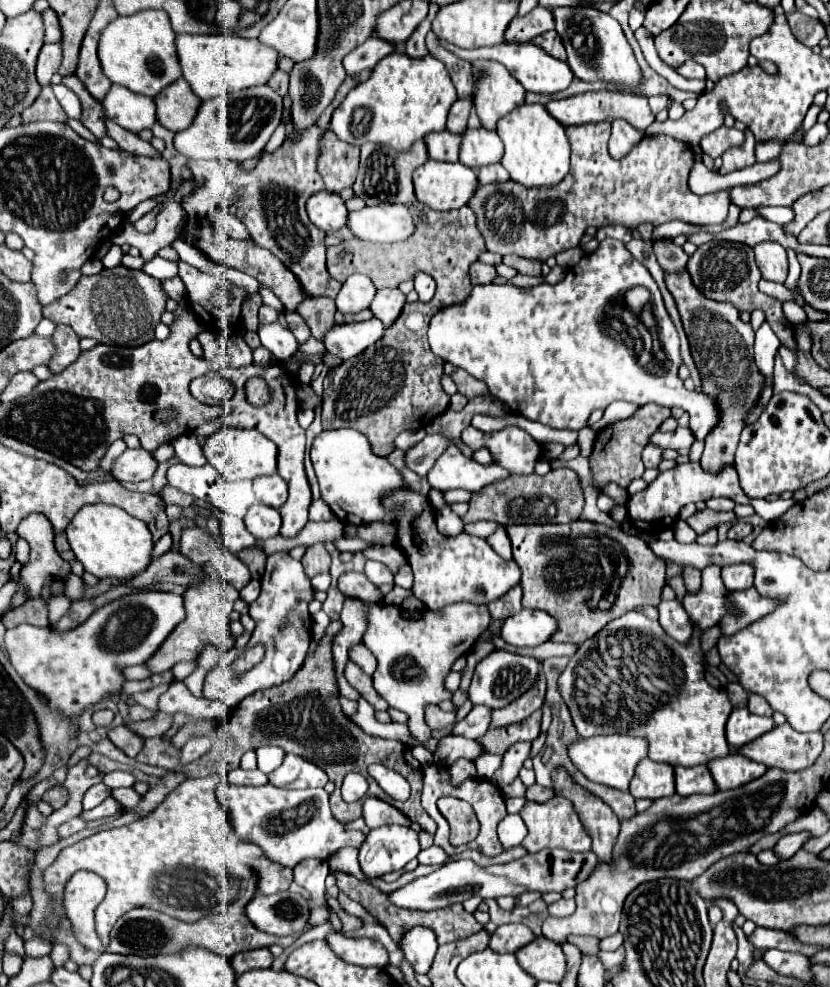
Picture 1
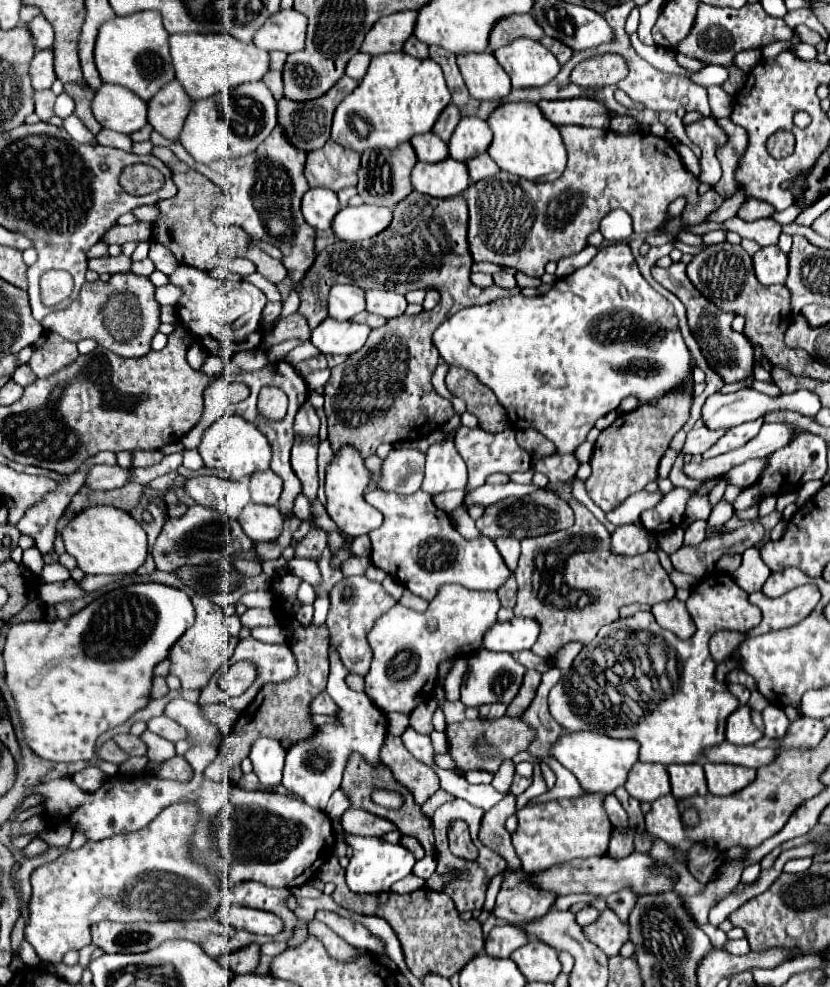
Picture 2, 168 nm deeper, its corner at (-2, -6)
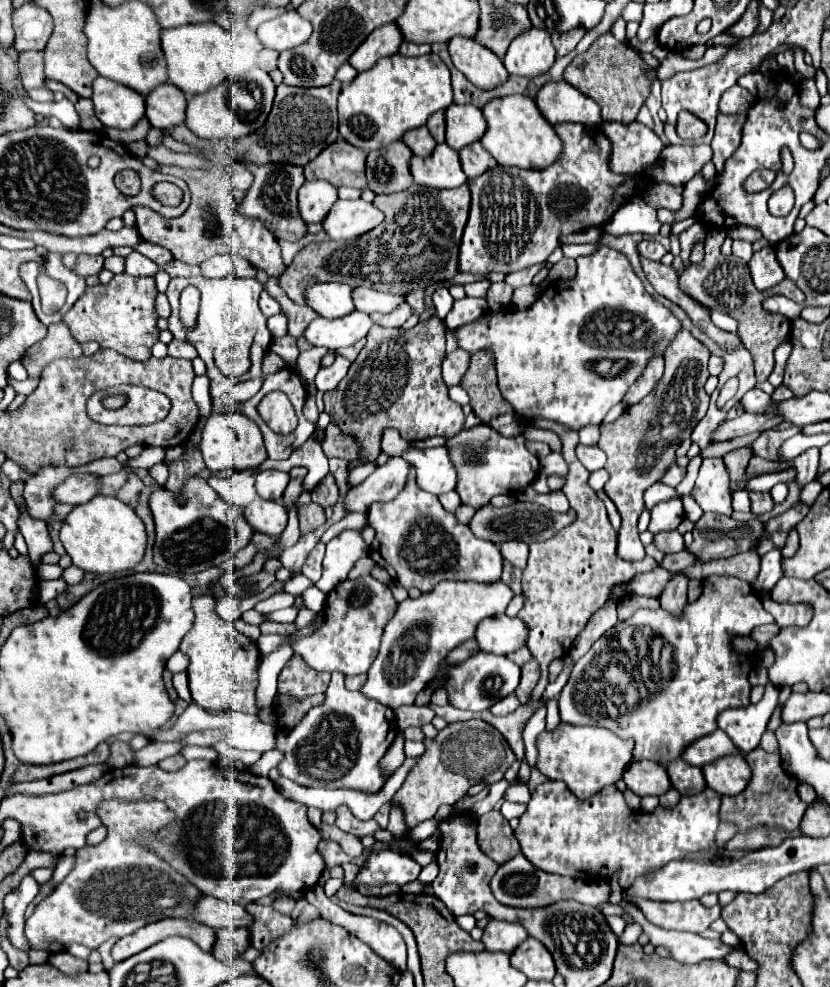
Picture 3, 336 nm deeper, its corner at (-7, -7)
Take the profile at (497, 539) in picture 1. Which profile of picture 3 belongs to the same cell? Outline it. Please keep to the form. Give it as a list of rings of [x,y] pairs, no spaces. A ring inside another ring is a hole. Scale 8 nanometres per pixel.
[[[504,542],[504,544],[500,544],[500,552],[502,552],[502,558],[508,560],[510,564],[514,564],[518,568],[526,566],[528,544],[524,544],[524,542]]]

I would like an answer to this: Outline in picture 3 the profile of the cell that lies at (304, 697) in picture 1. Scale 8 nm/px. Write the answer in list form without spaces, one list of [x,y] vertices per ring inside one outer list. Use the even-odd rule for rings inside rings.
[[[294,654],[278,676],[278,692],[290,694],[294,698],[306,698],[324,692],[328,688],[328,678],[330,674],[308,670],[308,666],[304,666],[304,660]]]

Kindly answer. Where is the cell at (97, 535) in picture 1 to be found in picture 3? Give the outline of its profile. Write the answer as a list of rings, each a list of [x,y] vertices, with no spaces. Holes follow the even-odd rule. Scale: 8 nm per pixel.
[[[96,494],[90,502],[74,506],[60,528],[60,542],[72,564],[84,572],[110,574],[134,568],[146,550],[146,530],[136,512],[116,496]]]

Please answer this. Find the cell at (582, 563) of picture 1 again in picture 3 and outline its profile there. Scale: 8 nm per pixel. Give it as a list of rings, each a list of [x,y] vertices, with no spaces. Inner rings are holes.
[[[536,418],[532,420],[532,424],[536,428],[556,432],[562,440],[562,456],[568,464],[568,476],[562,492],[566,494],[570,508],[576,512],[576,520],[556,532],[552,538],[530,544],[530,558],[522,576],[522,592],[526,596],[526,604],[518,612],[518,618],[528,626],[526,646],[538,660],[542,672],[538,684],[530,694],[530,700],[538,698],[544,692],[548,684],[548,664],[556,658],[562,658],[570,650],[572,642],[576,640],[580,630],[584,630],[590,616],[604,606],[612,588],[616,584],[630,582],[636,574],[650,572],[658,566],[658,562],[650,556],[642,558],[640,562],[628,562],[616,554],[618,532],[608,520],[604,502],[588,486],[588,470],[580,466],[580,460],[574,454],[578,446],[578,432],[544,418]]]

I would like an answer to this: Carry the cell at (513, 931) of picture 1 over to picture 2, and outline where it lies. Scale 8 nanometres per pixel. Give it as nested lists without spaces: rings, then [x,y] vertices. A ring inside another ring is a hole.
[[[517,925],[493,927],[493,931],[485,941],[485,951],[491,957],[509,957],[515,949],[523,947],[527,941],[529,941],[527,933]]]

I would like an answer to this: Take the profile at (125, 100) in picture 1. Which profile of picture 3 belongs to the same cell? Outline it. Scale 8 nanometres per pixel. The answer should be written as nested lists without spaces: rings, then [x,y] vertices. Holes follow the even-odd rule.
[[[98,76],[92,84],[96,118],[108,128],[128,130],[144,118],[144,98],[136,90]]]

